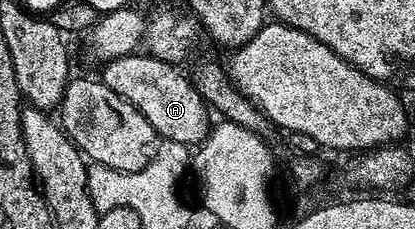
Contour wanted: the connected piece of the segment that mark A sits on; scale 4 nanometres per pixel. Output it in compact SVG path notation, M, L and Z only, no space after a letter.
M135 54L105 61L101 67L102 83L120 94L120 98L132 102L132 106L136 106L136 110L140 110L144 118L152 122L163 141L171 140L187 146L197 146L210 135L211 109L198 92L193 79L187 73L185 76L179 65L169 64L149 54Z

